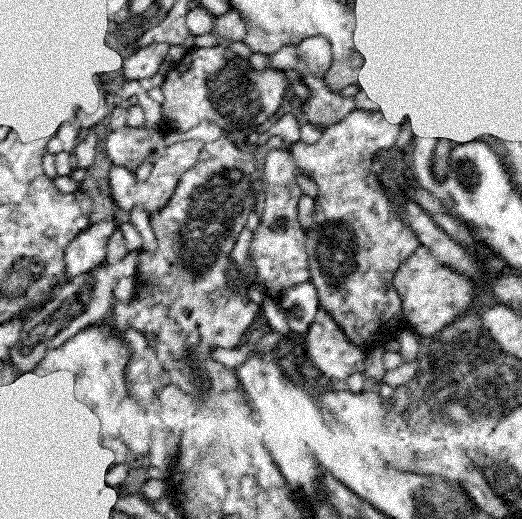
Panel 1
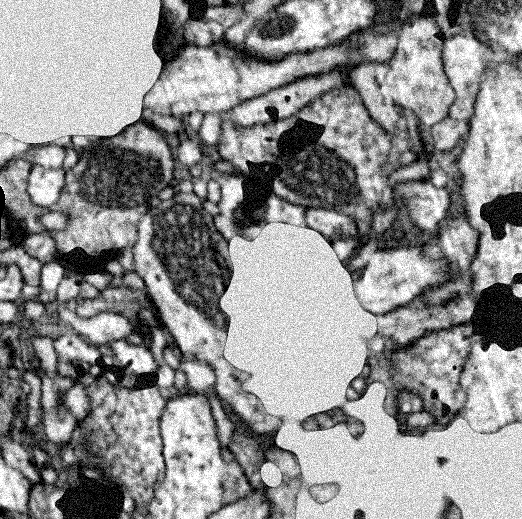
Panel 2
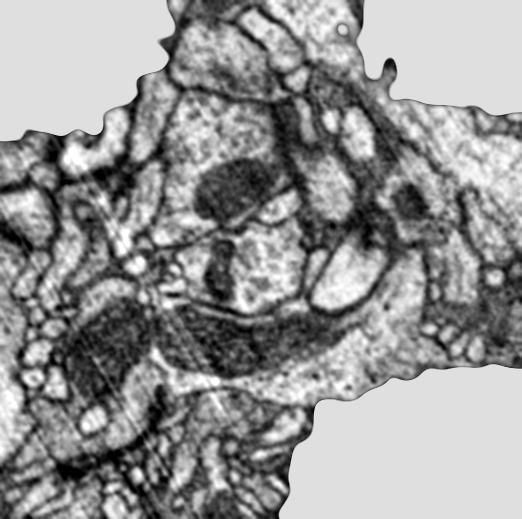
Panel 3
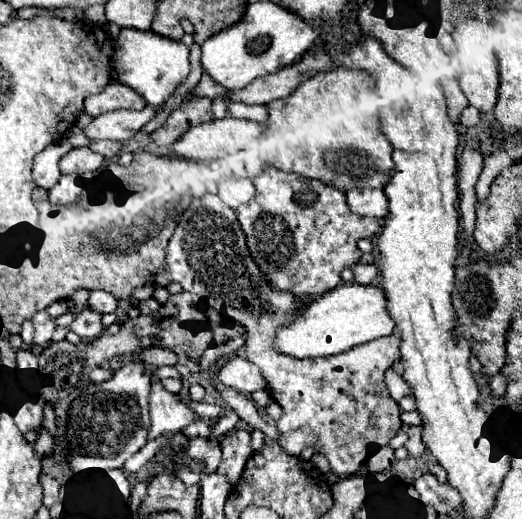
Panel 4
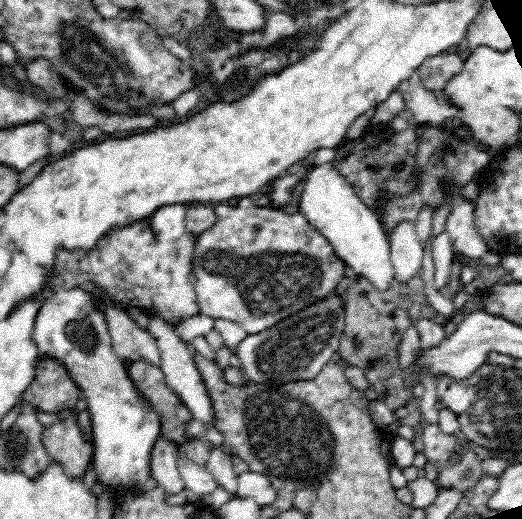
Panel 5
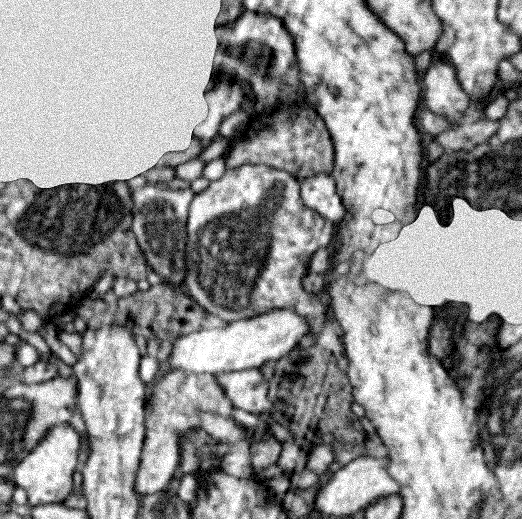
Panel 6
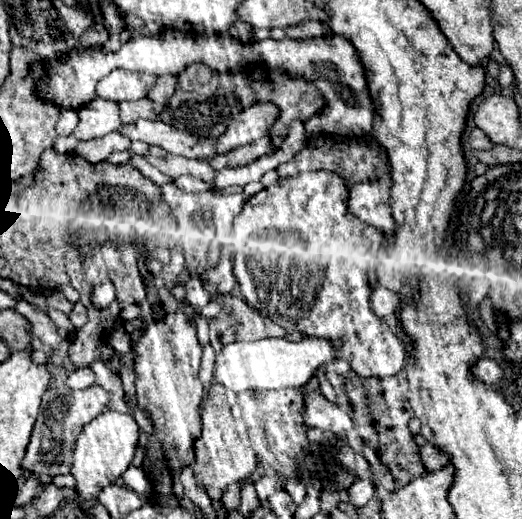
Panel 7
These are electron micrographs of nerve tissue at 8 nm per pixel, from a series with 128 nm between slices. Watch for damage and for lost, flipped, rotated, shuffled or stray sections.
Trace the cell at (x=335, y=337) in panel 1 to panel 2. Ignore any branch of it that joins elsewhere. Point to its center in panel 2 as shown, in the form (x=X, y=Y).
(x=427, y=206)

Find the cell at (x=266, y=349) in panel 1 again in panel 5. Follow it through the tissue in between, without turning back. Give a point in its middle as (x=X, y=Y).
(x=150, y=266)

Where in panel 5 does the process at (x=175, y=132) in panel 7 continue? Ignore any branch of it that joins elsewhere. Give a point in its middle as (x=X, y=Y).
(x=182, y=376)

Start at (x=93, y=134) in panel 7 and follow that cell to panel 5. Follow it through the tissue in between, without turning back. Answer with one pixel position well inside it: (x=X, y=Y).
(x=197, y=478)

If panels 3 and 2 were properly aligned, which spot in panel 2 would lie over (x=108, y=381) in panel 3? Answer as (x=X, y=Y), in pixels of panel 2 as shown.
(x=91, y=205)

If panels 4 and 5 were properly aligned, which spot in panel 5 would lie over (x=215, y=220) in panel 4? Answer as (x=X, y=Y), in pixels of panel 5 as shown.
(x=265, y=347)

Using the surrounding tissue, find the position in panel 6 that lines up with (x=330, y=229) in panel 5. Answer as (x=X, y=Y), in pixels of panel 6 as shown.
(x=267, y=317)

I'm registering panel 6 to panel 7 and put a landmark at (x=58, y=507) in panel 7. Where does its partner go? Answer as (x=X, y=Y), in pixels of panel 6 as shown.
(x=12, y=513)

